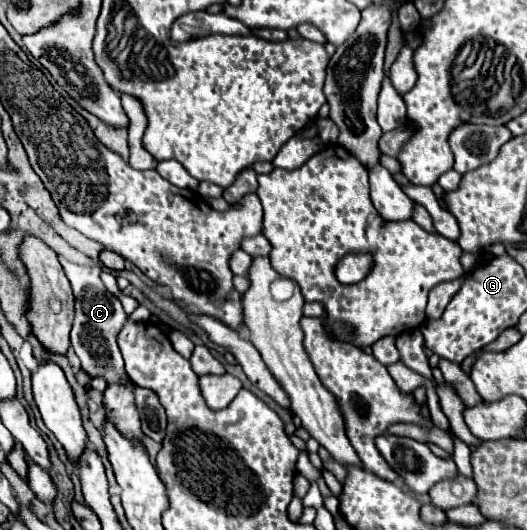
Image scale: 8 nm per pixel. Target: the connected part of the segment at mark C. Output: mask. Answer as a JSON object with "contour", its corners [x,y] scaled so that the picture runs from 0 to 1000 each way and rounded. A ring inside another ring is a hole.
{"contour":[[[120,494],[123,517],[142,555],[142,608],[135,623],[135,653],[154,679],[154,694],[176,713],[199,713],[199,702],[237,702],[222,649],[222,630],[237,615],[237,585],[230,570],[195,540],[188,502],[146,502]]]}

